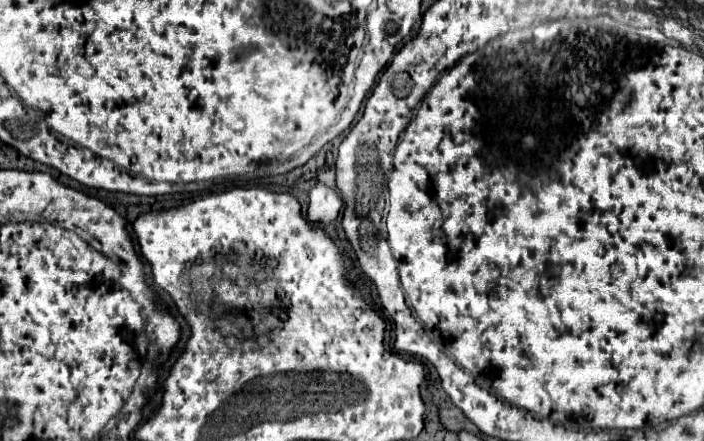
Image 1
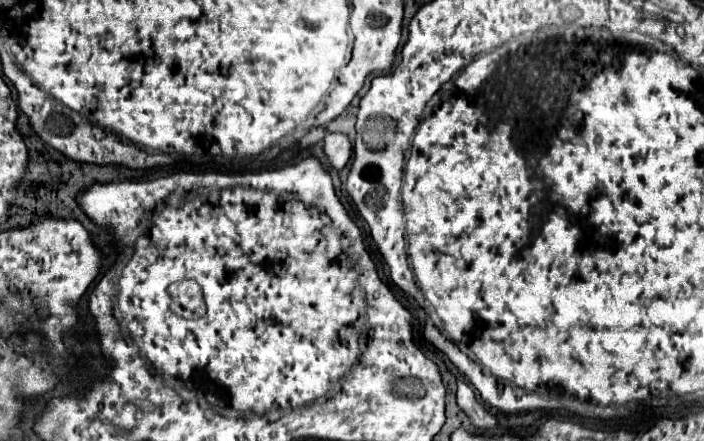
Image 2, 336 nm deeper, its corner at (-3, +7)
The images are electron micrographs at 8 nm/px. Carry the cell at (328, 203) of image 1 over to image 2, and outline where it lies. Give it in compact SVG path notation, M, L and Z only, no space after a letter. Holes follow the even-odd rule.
M328 134L324 138L324 152L328 156L328 162L334 170L342 170L346 166L346 162L350 160L352 154L352 146L348 136L344 134Z

